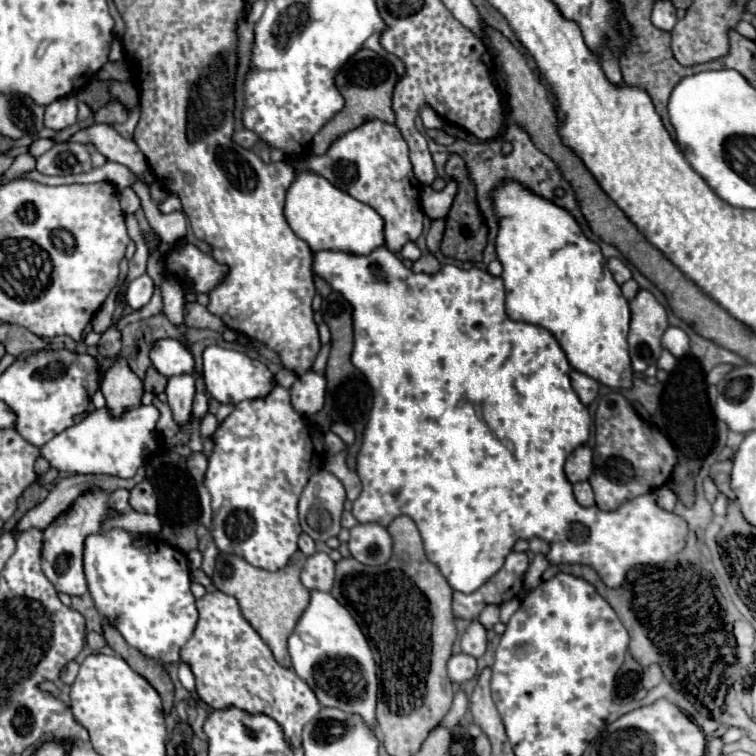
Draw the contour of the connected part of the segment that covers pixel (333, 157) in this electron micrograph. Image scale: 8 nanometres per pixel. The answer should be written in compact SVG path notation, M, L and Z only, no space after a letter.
M380 119L366 121L364 125L340 135L324 155L310 157L310 169L326 177L338 189L344 189L354 199L370 205L384 219L384 245L392 253L416 241L424 229L424 211L420 207L420 189L414 179L412 163L408 157L408 143L396 125Z

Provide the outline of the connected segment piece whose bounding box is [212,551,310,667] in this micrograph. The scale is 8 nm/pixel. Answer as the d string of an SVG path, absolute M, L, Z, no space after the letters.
M220 551L216 557L216 571L212 577L216 589L238 599L242 615L248 619L248 623L252 623L252 627L256 627L258 635L268 643L268 647L272 647L276 661L286 667L290 667L286 641L294 631L298 617L302 615L302 611L310 601L310 591L300 583L300 567L304 567L304 559L306 559L304 553L296 551L292 561L284 569L264 571L252 567L250 563L244 563L244 559L240 559L238 555Z

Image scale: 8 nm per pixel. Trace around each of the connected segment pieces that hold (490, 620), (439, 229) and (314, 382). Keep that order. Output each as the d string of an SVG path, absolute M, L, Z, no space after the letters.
M488 605L488 607L484 607L484 611L480 613L480 617L478 617L478 621L486 627L486 629L492 629L494 627L494 623L498 623L498 607L496 605Z
M438 219L438 221L432 221L432 227L426 235L426 243L428 243L428 251L430 253L436 253L438 247L440 247L440 241L442 241L442 233L444 233L444 219Z
M304 373L296 379L296 383L290 389L292 405L302 415L314 415L324 405L324 393L326 393L326 381L320 373Z

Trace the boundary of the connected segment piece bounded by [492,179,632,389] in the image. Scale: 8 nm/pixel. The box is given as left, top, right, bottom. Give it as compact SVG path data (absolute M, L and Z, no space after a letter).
M504 179L504 183L492 191L492 207L496 215L500 215L496 255L504 267L502 281L506 287L508 317L548 329L576 371L596 379L606 387L630 389L632 367L626 343L630 309L620 285L612 279L608 269L604 275L606 259L600 247L584 235L582 227L572 215L568 215L568 211L564 211L564 207L556 207L556 203L548 203L548 199L540 199L540 195L528 191L528 187L512 179Z

